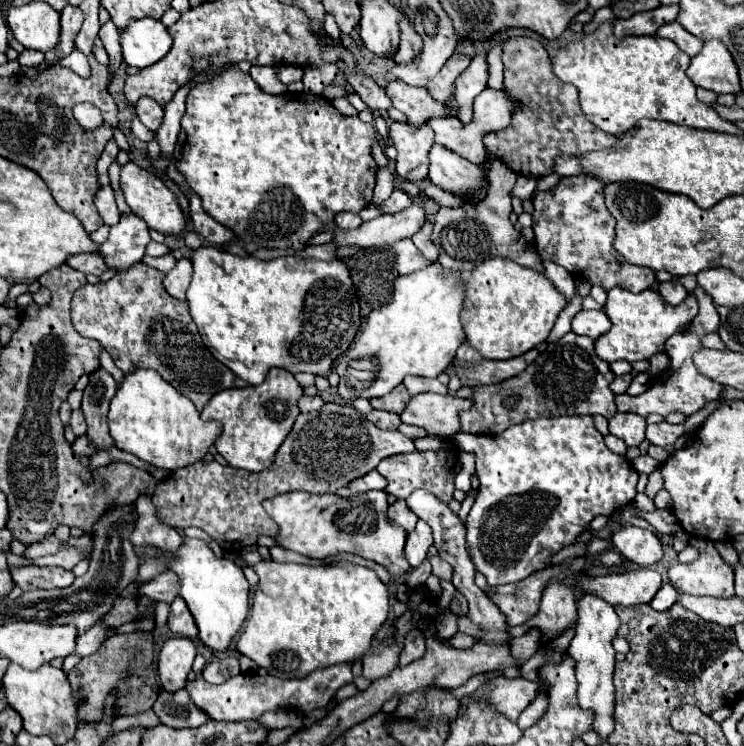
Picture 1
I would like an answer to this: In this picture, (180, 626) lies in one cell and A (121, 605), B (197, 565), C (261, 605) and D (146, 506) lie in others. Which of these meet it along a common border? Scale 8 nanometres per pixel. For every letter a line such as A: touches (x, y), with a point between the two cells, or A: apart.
A: apart
B: touches (191, 614)
C: apart
D: apart

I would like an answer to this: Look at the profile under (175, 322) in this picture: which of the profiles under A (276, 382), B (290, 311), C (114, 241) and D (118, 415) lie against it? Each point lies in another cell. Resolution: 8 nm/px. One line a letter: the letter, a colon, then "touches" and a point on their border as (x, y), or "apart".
A: touches (221, 391)
B: touches (209, 350)
C: touches (129, 268)
D: touches (168, 382)

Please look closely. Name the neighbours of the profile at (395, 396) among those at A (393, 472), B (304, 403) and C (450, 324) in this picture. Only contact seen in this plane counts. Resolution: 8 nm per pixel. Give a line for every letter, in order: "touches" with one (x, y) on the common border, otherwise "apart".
A: apart
B: apart
C: touches (386, 393)

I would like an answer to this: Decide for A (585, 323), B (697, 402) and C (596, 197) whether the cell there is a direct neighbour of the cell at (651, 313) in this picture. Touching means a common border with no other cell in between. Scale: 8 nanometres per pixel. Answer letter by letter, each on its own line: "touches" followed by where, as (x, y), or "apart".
A: touches (609, 321)
B: touches (698, 309)
C: touches (629, 289)

